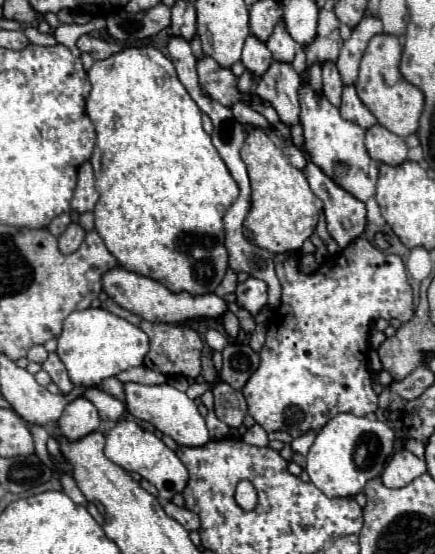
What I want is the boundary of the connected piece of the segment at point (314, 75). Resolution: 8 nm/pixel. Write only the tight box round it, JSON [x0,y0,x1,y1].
[309,64,321,94]

